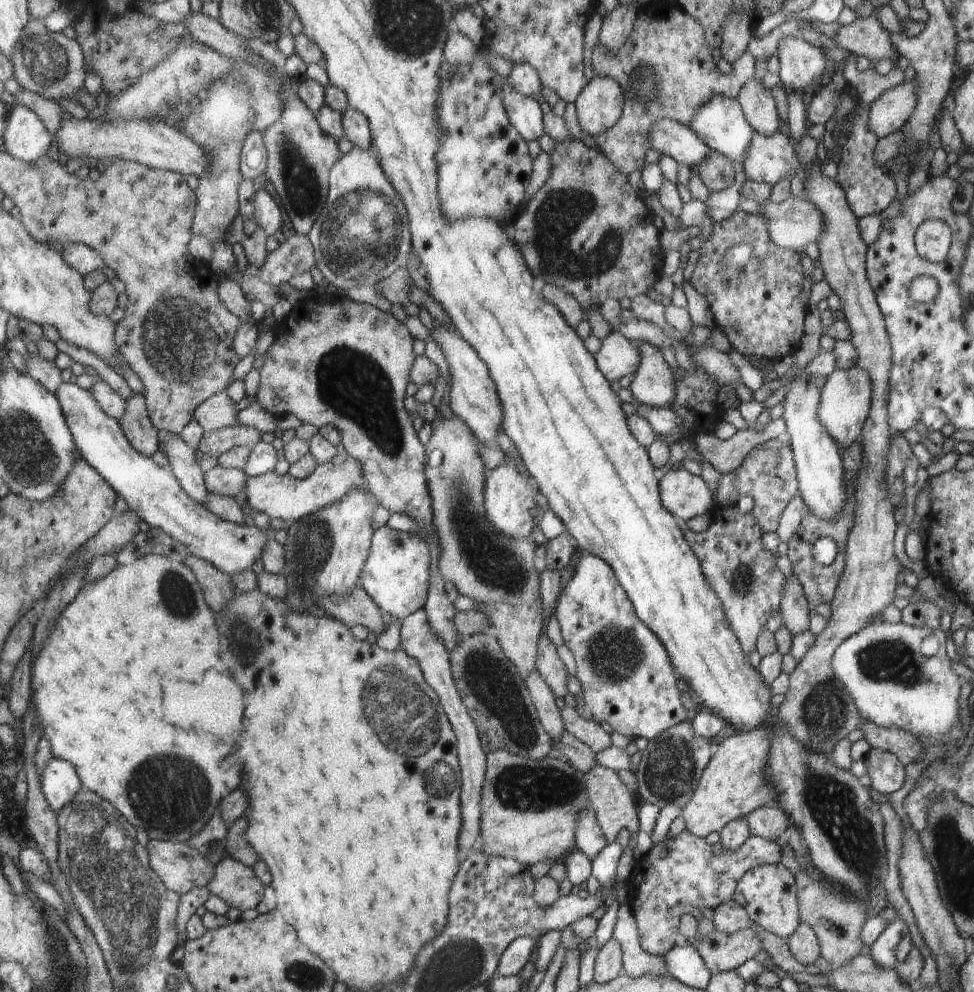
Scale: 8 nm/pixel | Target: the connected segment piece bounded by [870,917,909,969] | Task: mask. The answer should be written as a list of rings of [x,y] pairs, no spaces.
[[[899,917],[880,933],[870,950],[870,956],[880,967],[892,969],[897,965],[897,946],[906,933],[909,933],[908,927]]]

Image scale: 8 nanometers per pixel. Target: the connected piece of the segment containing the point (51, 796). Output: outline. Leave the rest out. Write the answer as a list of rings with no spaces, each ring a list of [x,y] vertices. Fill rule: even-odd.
[[[56,756],[42,778],[45,795],[58,814],[86,788],[79,770],[71,762]]]

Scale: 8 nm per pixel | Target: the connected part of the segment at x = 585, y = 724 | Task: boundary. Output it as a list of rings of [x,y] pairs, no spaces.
[[[565,705],[559,711],[565,731],[581,740],[586,746],[589,746],[594,754],[612,746],[611,735],[606,733],[599,723],[581,717],[574,707]]]

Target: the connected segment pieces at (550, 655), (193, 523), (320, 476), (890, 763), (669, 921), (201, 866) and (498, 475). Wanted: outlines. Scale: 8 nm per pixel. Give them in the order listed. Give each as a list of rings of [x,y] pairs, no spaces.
[[[547,635],[539,638],[538,672],[555,697],[562,698],[566,694],[566,670]]]
[[[73,378],[64,380],[57,395],[81,456],[108,479],[144,521],[170,533],[187,544],[196,557],[209,560],[229,575],[251,569],[252,563],[262,558],[272,534],[267,535],[256,525],[247,526],[224,520],[193,499],[174,470],[159,465],[154,457],[141,453],[128,438],[119,419],[109,415],[93,392],[78,386]]]
[[[346,451],[337,452],[328,462],[318,464],[314,472],[303,479],[294,478],[288,473],[280,476],[275,471],[247,477],[247,502],[251,510],[293,523],[342,500],[352,489],[366,486],[363,478],[362,463]]]
[[[871,749],[864,758],[867,768],[865,783],[881,795],[890,795],[906,782],[905,762],[888,751]]]
[[[685,829],[678,835],[666,833],[643,858],[639,892],[634,888],[636,893],[633,893],[636,902],[640,898],[640,906],[636,902],[630,904],[631,911],[642,950],[652,956],[665,957],[681,940],[678,920],[683,913],[688,913],[692,906],[714,910],[726,904],[750,870],[762,864],[782,862],[782,848],[775,841],[751,835],[740,848],[730,850],[720,841],[708,845],[705,839]]]
[[[151,839],[148,848],[152,866],[171,891],[186,894],[214,880],[217,866],[190,843]]]
[[[506,454],[500,464],[490,471],[486,480],[486,509],[493,527],[510,538],[538,537],[541,516],[540,513],[536,516],[536,494],[540,494],[537,482],[521,473],[518,459],[510,459]]]

